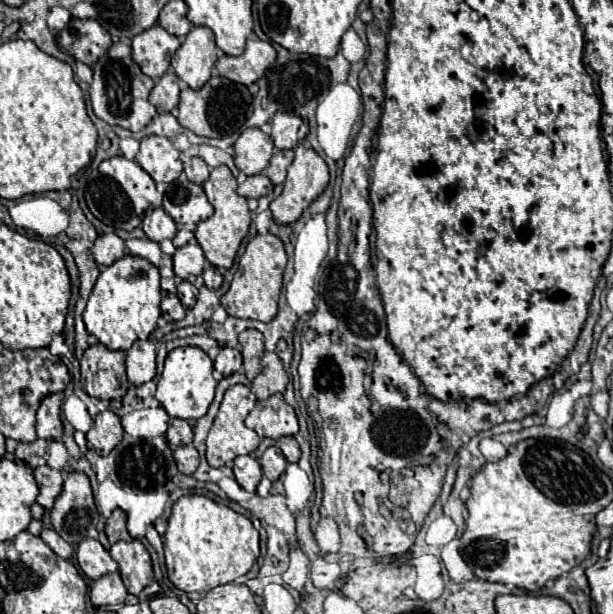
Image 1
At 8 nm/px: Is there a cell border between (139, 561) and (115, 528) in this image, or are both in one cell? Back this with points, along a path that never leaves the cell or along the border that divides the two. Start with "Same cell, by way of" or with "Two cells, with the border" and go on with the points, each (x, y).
Two cells, with the border (112, 546), (115, 543), (117, 543), (117, 541), (125, 540), (129, 542), (132, 541), (132, 538)

